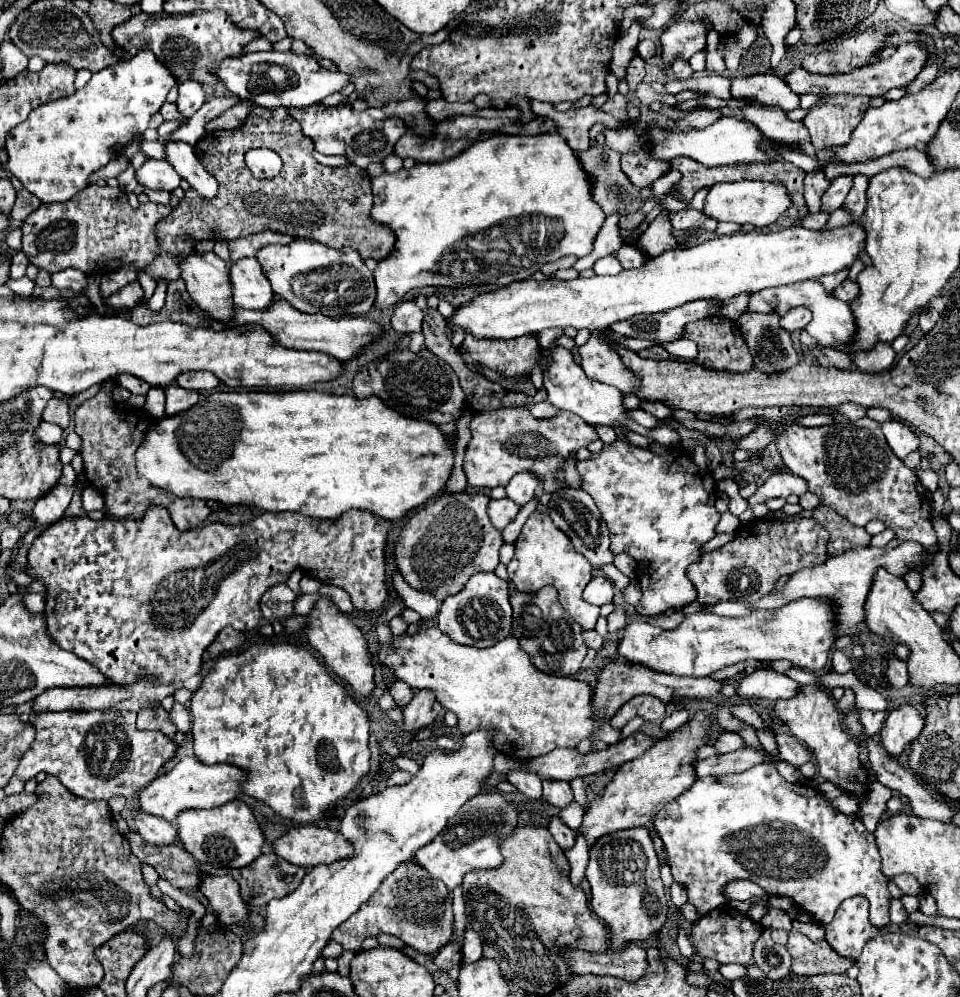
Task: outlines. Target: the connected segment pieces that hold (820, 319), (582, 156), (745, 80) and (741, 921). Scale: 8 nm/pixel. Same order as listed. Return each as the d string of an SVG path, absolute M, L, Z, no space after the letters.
M818 279L814 281L798 281L794 285L784 285L784 287L774 287L774 289L764 289L758 293L752 293L748 299L748 309L750 313L780 313L786 315L794 307L806 307L812 311L812 321L806 327L806 331L822 345L836 345L836 343L848 343L856 331L852 311L848 303L838 301L830 293L824 291L822 283Z
M592 143L588 151L578 153L580 165L584 169L584 173L590 177L590 187L592 187L592 197L596 199L596 203L602 207L602 211L606 215L612 213L620 213L620 217L626 217L630 213L636 213L642 207L642 197L640 197L640 189L636 189L630 179L622 173L620 169L620 153L614 153L612 149L606 149L606 145L598 145Z
M752 75L732 79L732 97L758 99L766 105L782 107L784 111L794 111L800 107L800 97L786 85L784 79L776 75Z
M720 905L718 909L712 909L710 913L702 915L694 927L690 941L700 957L712 957L718 963L740 963L740 965L750 965L752 961L752 947L758 941L762 933L762 925L754 923L750 917L740 913L738 909L730 909L730 905Z

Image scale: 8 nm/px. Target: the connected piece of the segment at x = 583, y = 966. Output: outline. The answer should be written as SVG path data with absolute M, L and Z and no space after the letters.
M610 945L606 953L586 953L586 951L562 951L568 965L580 975L600 975L618 977L626 981L638 981L648 969L646 951L640 945L628 945L622 953L616 953Z

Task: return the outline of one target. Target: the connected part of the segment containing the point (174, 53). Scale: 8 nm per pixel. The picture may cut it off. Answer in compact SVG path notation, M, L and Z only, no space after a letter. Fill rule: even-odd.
M214 9L210 13L188 13L188 15L132 15L130 21L116 25L110 33L118 47L122 47L128 55L136 55L142 49L152 49L152 53L166 65L180 83L184 81L198 81L214 85L218 79L210 73L210 67L218 65L226 57L238 57L242 55L242 47L258 37L258 33L248 29L238 29L234 23L222 13L220 9Z

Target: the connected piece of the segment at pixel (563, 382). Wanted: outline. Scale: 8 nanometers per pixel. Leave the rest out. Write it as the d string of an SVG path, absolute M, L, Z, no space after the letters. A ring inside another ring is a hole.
M560 345L550 347L550 359L548 359L548 365L544 365L544 389L548 393L548 401L556 409L570 411L582 417L590 425L612 427L616 421L628 417L626 409L622 407L622 393L614 389L612 385L604 385L604 383L588 379L582 367L574 361L574 355Z

